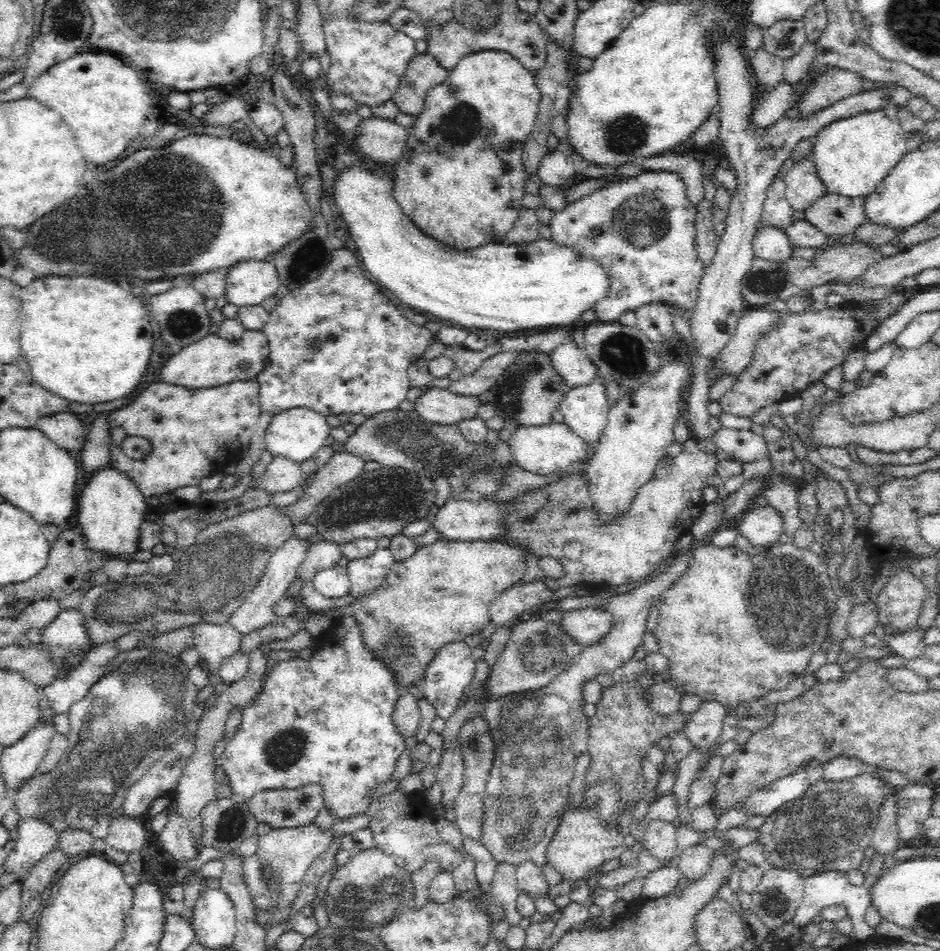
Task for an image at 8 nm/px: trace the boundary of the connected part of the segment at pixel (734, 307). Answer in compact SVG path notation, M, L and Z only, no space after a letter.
M725 41L714 48L714 55L716 55L716 79L718 79L718 89L720 89L718 92L720 125L717 142L724 146L727 158L725 165L734 171L736 188L731 192L725 229L719 236L716 256L712 264L705 267L702 284L698 290L698 302L691 313L690 327L694 333L694 345L708 360L720 354L724 346L728 344L741 314L747 308L741 296L739 282L745 274L748 274L755 258L752 244L754 244L758 230L763 228L764 200L766 200L768 187L775 180L776 174L780 172L782 163L790 157L798 141L814 138L828 124L842 120L842 118L882 109L890 104L886 98L892 94L891 88L874 88L840 99L832 106L805 115L804 113L787 114L782 118L780 125L768 127L762 131L748 121L756 97L756 88L743 51L731 42Z

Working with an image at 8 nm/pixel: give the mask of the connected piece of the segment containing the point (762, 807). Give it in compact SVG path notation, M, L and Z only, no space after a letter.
M812 764L812 766L804 768L802 772L780 778L780 780L772 782L768 788L750 794L750 798L744 800L744 804L738 806L736 810L768 817L780 806L804 796L804 792L808 792L817 781L821 780L822 773L822 766Z

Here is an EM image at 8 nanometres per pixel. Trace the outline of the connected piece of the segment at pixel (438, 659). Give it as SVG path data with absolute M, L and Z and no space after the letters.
M462 642L446 643L441 646L432 662L425 668L425 675L422 678L421 689L426 699L434 705L436 714L444 721L451 716L458 706L458 698L464 692L464 688L474 678L476 660L472 657L471 649Z

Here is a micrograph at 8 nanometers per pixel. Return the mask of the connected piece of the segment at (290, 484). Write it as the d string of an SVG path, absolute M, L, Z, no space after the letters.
M273 456L260 477L262 487L269 493L292 490L303 480L300 464L284 456Z

